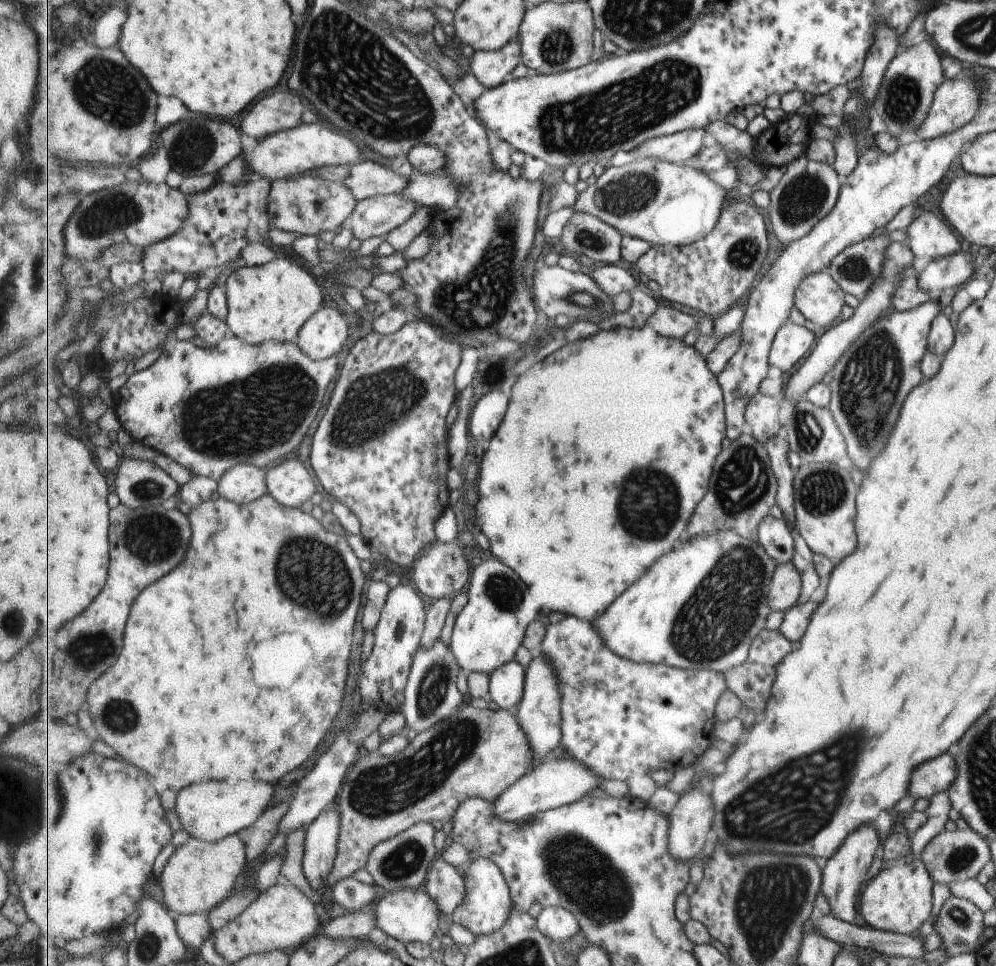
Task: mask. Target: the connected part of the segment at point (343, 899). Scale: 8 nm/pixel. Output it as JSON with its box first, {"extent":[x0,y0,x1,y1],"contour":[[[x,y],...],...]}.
{"extent":[331,877,377,911],"contour":[[[347,877],[334,884],[331,888],[331,897],[336,904],[349,911],[360,911],[375,905],[375,885],[377,884],[363,884],[355,878]]]}

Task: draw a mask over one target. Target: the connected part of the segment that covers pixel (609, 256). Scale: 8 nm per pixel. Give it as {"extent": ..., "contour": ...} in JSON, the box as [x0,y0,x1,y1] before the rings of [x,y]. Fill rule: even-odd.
{"extent":[558,211,624,264],"contour":[[[577,211],[566,222],[558,248],[573,256],[587,256],[598,264],[622,264],[624,234],[595,215]]]}

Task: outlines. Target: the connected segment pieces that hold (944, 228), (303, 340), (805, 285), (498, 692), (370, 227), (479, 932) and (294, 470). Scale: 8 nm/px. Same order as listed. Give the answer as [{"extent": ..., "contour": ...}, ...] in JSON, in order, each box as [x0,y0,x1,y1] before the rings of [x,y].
[{"extent":[904,212,961,271],"contour":[[[923,212],[904,229],[913,255],[912,268],[918,271],[936,258],[959,253],[961,248],[951,227],[931,212]]]},{"extent":[297,306,349,361],"contour":[[[333,306],[321,307],[300,330],[297,343],[314,361],[337,356],[345,350],[349,340],[349,324],[345,316]]]},{"extent":[796,271,845,331],"contour":[[[819,271],[815,275],[807,276],[801,286],[798,287],[796,308],[803,314],[804,320],[813,322],[816,328],[819,328],[819,331],[824,331],[839,316],[839,308],[843,306],[843,298],[845,298],[843,291],[844,289],[832,279],[830,274]]]},{"extent":[490,659,526,710],"contour":[[[513,659],[490,672],[490,696],[498,708],[513,710],[524,697],[526,668]]]},{"extent":[347,194,417,240],"contour":[[[400,194],[369,197],[358,202],[347,227],[358,240],[367,240],[373,236],[384,237],[387,232],[409,220],[417,210],[417,205]]]},{"extent":[451,859,515,938],"contour":[[[489,859],[470,860],[463,866],[463,871],[466,882],[466,897],[451,918],[454,923],[464,926],[476,934],[477,938],[493,935],[505,926],[515,906],[508,880],[499,866]]]},{"extent":[267,458,315,507],"contour":[[[286,458],[267,470],[268,492],[286,507],[305,504],[315,492],[315,476],[303,462]]]}]

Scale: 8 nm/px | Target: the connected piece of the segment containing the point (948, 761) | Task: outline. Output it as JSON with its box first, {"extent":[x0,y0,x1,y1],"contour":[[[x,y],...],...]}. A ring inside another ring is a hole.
{"extent":[907,754,957,798],"contour":[[[941,754],[939,758],[931,758],[919,766],[913,768],[909,786],[907,786],[907,796],[911,798],[933,798],[935,794],[946,791],[949,784],[957,776],[957,766],[953,756]]]}

